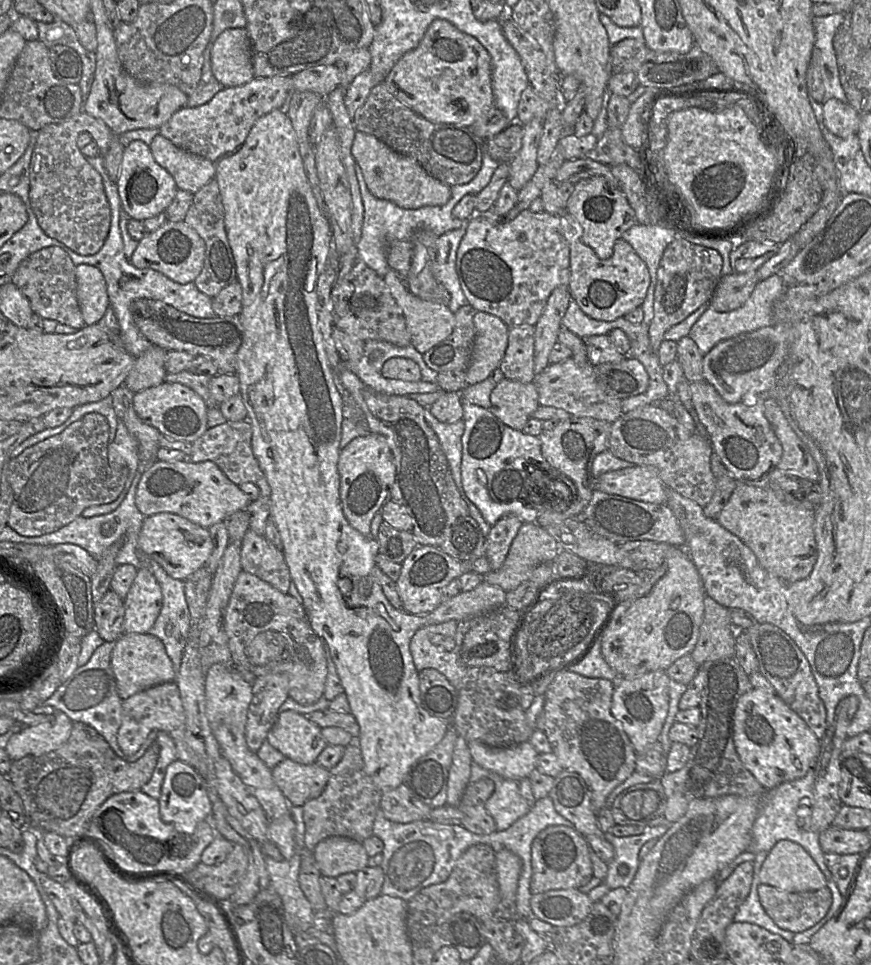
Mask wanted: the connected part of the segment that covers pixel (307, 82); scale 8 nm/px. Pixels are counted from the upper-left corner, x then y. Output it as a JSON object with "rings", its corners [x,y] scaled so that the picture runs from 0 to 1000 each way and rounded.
{"rings":[[[366,67],[352,70],[335,79],[336,94],[357,94],[370,102],[392,88],[386,67]]]}

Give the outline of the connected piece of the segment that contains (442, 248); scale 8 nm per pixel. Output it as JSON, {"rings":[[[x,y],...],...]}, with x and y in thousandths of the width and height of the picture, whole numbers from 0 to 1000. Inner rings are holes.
{"rings":[[[533,233],[503,246],[502,265],[497,274],[497,283],[501,289],[510,295],[518,306],[514,318],[520,324],[537,315],[524,281],[524,263],[534,242],[534,236]]]}

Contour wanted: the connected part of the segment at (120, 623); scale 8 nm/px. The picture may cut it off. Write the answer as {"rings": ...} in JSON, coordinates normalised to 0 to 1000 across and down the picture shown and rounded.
{"rings":[[[125,610],[118,620],[108,626],[109,653],[121,665],[132,665],[142,656],[142,622]]]}

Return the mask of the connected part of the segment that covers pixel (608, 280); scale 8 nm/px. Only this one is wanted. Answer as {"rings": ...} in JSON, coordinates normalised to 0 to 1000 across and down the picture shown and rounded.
{"rings":[[[635,187],[626,191],[620,202],[625,219],[644,225],[654,239],[654,291],[652,299],[656,309],[676,328],[689,333],[705,333],[716,328],[728,320],[736,318],[742,309],[747,292],[742,273],[734,266],[727,256],[716,248],[705,254],[699,268],[689,268],[680,257],[672,254],[665,246],[665,234],[651,220],[644,206],[641,190]]]}

